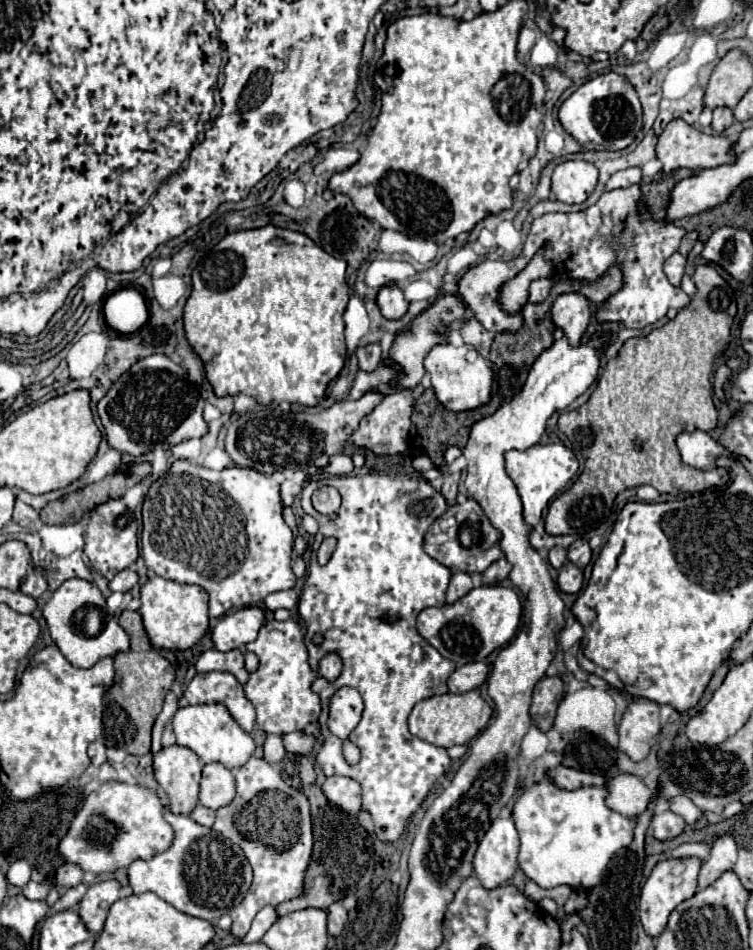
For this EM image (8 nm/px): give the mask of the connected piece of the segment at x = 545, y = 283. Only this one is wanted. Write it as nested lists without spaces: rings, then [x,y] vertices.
[[[539,278],[539,280],[533,280],[531,286],[529,286],[529,302],[531,302],[531,304],[543,302],[543,300],[549,296],[551,286],[553,286],[553,278]]]

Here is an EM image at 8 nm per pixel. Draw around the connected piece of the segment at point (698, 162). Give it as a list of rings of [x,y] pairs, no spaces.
[[[671,120],[667,128],[663,130],[659,144],[657,144],[657,158],[663,162],[663,172],[673,172],[679,168],[691,168],[691,170],[705,170],[705,168],[717,168],[729,162],[735,162],[733,154],[733,142],[725,136],[709,136],[693,126],[689,126],[683,120]]]

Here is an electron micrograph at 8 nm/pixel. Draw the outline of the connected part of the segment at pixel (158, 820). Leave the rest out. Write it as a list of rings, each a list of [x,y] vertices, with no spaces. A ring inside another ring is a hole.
[[[110,747],[107,749],[107,763],[102,764],[99,767],[94,767],[90,764],[84,773],[79,778],[79,785],[85,795],[85,801],[83,802],[83,808],[77,812],[77,816],[73,818],[71,826],[69,826],[69,832],[67,836],[61,840],[61,846],[59,846],[59,854],[65,858],[65,862],[71,862],[71,864],[77,864],[83,872],[91,872],[91,874],[107,874],[107,872],[115,872],[123,866],[129,866],[133,860],[137,858],[151,858],[159,852],[165,852],[171,842],[173,842],[173,828],[165,822],[165,810],[170,810],[167,800],[167,795],[165,791],[158,785],[156,780],[153,778],[153,781],[142,781],[144,779],[144,774],[141,776],[141,769],[137,770],[135,764],[135,756],[132,756],[125,752],[122,748]]]

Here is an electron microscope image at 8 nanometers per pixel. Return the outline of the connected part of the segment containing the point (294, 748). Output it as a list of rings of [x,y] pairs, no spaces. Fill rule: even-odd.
[[[291,732],[291,734],[285,734],[283,736],[283,742],[285,742],[285,748],[287,752],[293,752],[293,754],[309,754],[315,746],[315,736],[309,736],[305,732]]]

